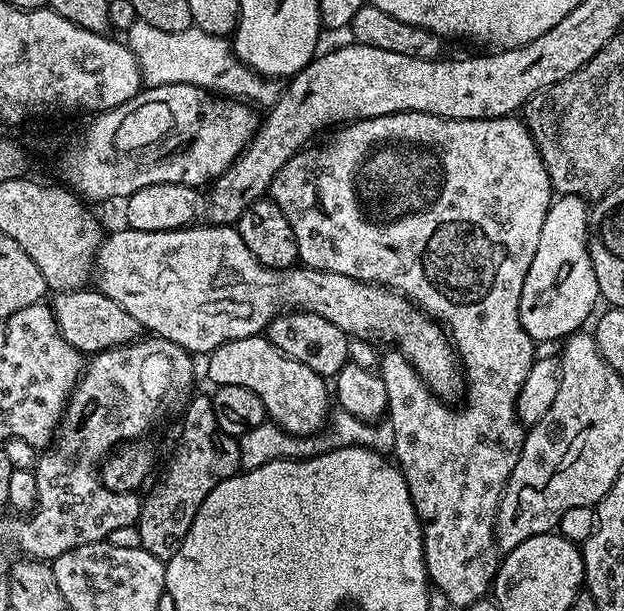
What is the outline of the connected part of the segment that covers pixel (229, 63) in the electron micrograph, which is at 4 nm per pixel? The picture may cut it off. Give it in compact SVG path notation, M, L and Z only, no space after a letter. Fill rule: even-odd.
M137 20L129 30L125 31L124 41L136 56L136 64L142 73L146 86L163 86L164 84L192 84L215 95L241 100L247 104L259 102L263 108L278 101L282 95L283 83L273 78L263 78L261 74L245 66L234 54L234 47L221 34L209 34L193 25L184 32L164 32L161 28L152 28L152 24Z

